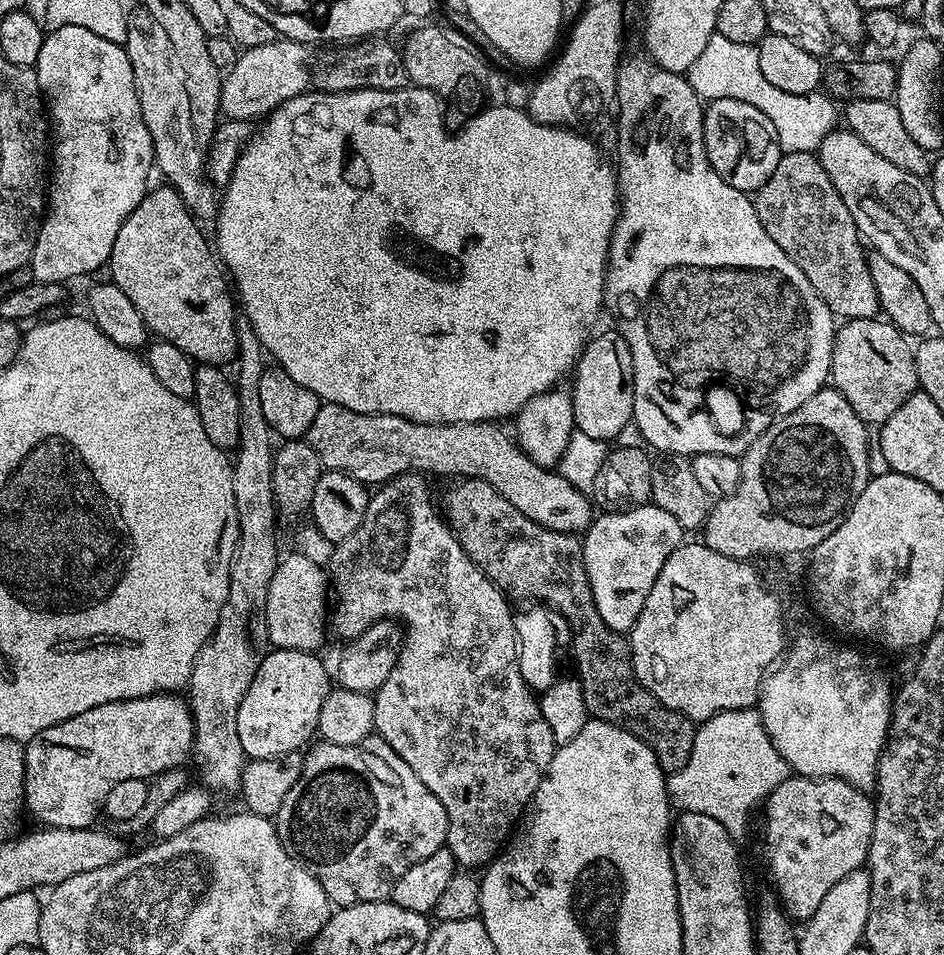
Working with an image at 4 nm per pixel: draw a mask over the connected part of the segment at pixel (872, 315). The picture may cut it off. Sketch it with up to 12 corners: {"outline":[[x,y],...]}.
{"outline":[[816,152],[754,193],[833,317],[881,315],[866,248]]}

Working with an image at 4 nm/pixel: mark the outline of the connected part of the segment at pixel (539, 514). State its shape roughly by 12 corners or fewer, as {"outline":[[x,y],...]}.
{"outline":[[329,401],[304,438],[366,486],[482,480],[531,521],[586,532],[589,495],[488,420],[418,423]]}

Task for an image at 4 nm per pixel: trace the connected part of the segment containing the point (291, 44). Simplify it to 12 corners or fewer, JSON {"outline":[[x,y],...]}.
{"outline":[[309,45],[243,49],[220,81],[229,120],[309,91]]}

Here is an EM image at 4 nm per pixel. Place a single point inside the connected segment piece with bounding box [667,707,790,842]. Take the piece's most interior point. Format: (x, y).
(733, 765)

